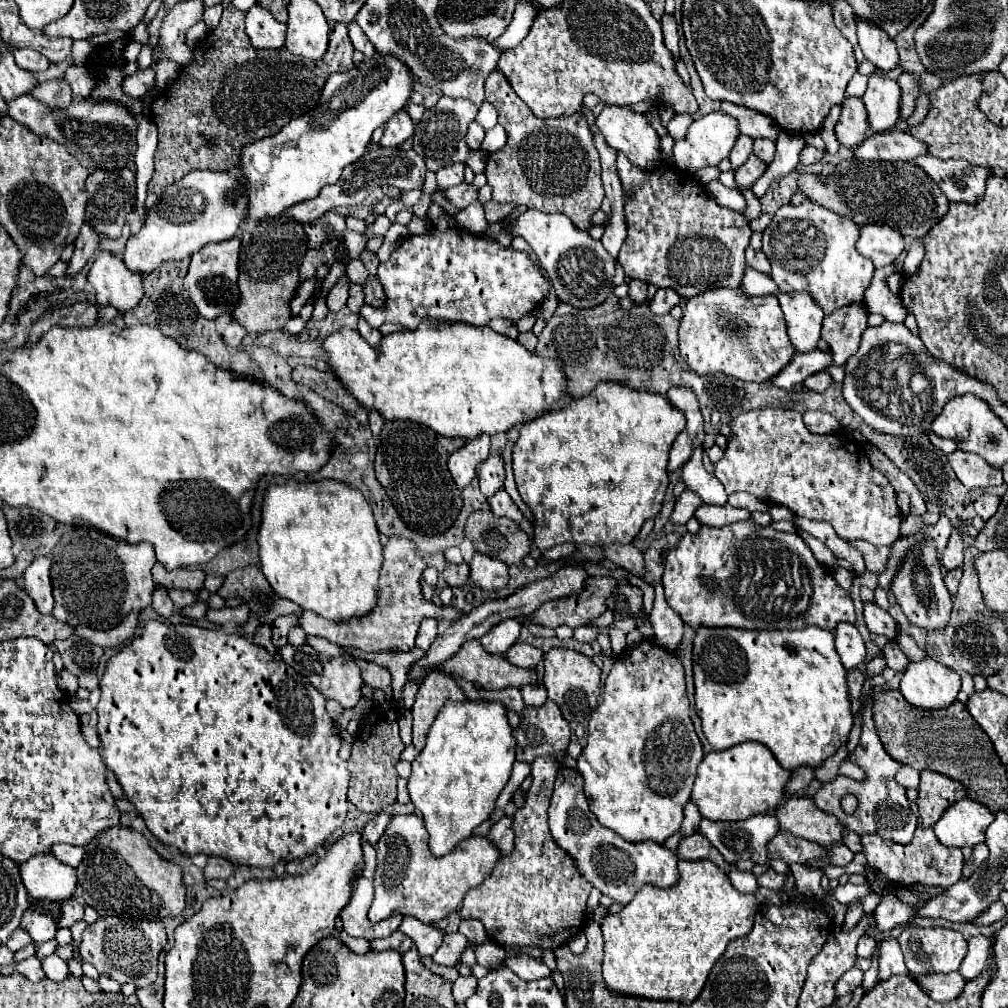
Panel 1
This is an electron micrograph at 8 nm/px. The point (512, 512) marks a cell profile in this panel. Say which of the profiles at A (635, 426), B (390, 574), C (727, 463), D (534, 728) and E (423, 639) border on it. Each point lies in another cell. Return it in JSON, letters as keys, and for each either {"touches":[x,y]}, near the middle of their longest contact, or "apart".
{"A":{"touches":[532,531]},"B":"apart","C":"apart","D":"apart","E":"apart"}

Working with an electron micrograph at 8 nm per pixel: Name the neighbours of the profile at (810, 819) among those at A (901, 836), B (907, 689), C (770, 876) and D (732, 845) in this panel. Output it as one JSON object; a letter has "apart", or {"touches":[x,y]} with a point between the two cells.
{"A":{"touches":[829,813]},"B":"apart","C":"apart","D":{"touches":[777,820]}}

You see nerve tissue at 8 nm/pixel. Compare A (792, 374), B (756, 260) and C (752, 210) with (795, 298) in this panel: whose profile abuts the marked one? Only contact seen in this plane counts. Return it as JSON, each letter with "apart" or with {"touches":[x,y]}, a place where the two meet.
{"A":{"touches":[806,351]},"B":"apart","C":"apart"}

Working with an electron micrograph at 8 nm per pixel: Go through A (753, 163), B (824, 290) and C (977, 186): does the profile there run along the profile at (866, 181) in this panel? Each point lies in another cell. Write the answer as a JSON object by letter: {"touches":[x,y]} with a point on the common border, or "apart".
{"A":"apart","B":{"touches":[836,212]},"C":{"touches":[932,178]}}

